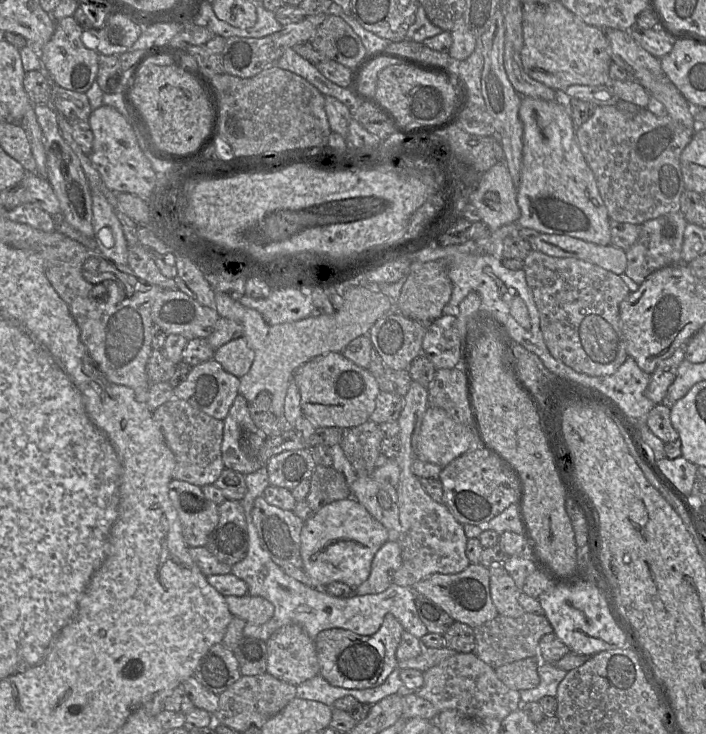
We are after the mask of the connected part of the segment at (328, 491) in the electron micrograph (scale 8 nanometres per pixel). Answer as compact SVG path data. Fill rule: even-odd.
M316 465L310 477L310 491L306 502L316 513L323 506L351 496L351 489L344 476L332 466Z

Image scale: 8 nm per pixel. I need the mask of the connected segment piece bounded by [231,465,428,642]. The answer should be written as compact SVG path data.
M266 466L257 471L246 474L245 481L247 492L240 501L245 514L248 530L248 550L245 558L231 567L231 573L244 580L248 585L248 595L260 596L274 605L274 615L262 625L254 625L246 622L243 629L244 637L254 637L266 642L273 633L288 624L300 625L313 640L322 630L330 628L342 628L356 634L370 636L376 633L387 613L391 613L401 623L404 630L421 639L428 633L421 621L416 605L415 593L411 587L403 587L391 583L383 592L378 594L356 595L350 597L335 597L327 591L319 591L287 575L270 557L262 547L257 529L252 519L252 509L257 497L263 496L263 492L270 485Z

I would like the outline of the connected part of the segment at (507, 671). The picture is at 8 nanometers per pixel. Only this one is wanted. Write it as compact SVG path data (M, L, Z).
M528 657L495 669L497 677L510 689L527 690L536 688L540 683L538 675L539 657Z

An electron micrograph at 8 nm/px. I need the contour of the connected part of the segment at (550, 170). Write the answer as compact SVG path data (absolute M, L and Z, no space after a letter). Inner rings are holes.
M555 90L556 100L522 96L519 118L523 124L523 158L517 204L521 214L517 221L491 230L487 238L477 239L476 245L486 254L500 255L500 248L507 236L517 236L521 228L531 228L539 233L568 235L597 245L611 244L610 217L602 200L593 171L587 164L576 139L576 127L567 109L567 97L562 90Z

